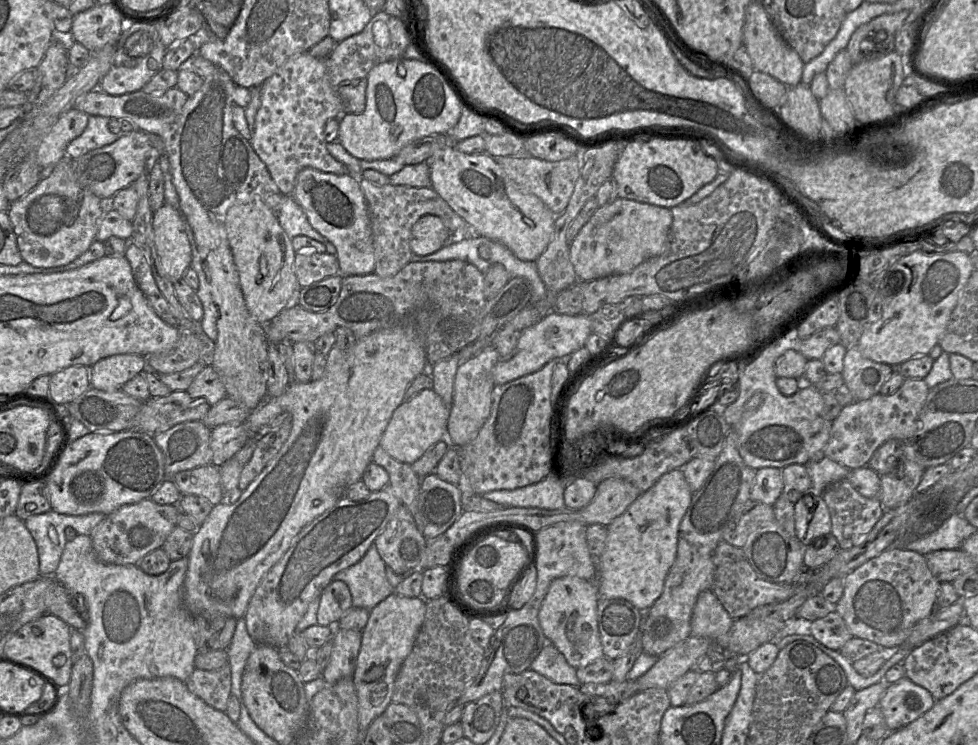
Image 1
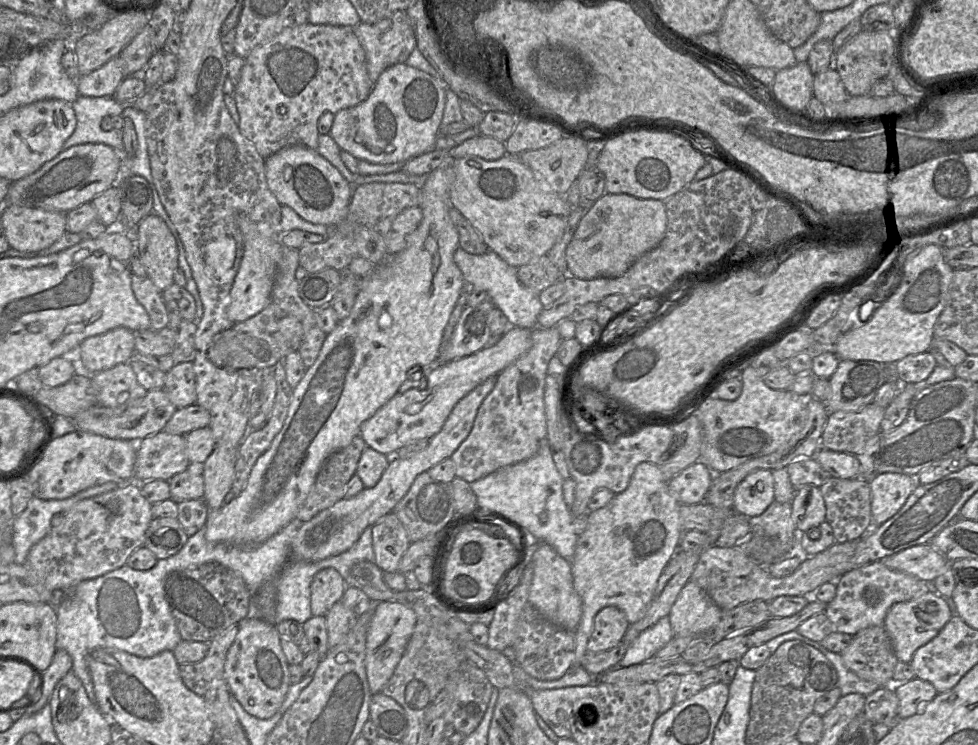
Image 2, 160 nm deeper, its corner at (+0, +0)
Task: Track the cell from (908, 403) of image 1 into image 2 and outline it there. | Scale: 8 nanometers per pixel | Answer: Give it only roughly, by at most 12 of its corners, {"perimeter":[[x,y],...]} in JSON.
{"perimeter":[[884,407],[829,413],[820,449],[862,454]]}

